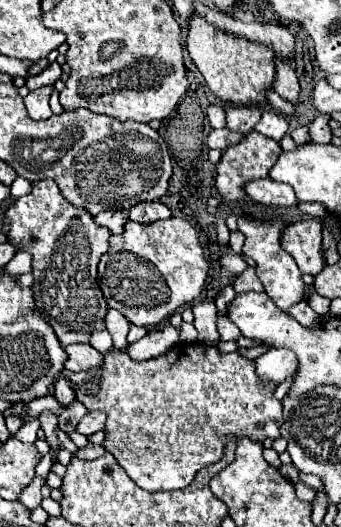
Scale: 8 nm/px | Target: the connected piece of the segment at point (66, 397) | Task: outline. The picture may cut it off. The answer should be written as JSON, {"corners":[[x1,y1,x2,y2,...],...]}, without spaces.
{"corners":[[63,376,57,380,57,384,55,384,55,398,63,404,63,406,67,406,67,404,71,404,73,400,75,400,75,396,73,396,73,386,69,384,69,380,65,380]]}

